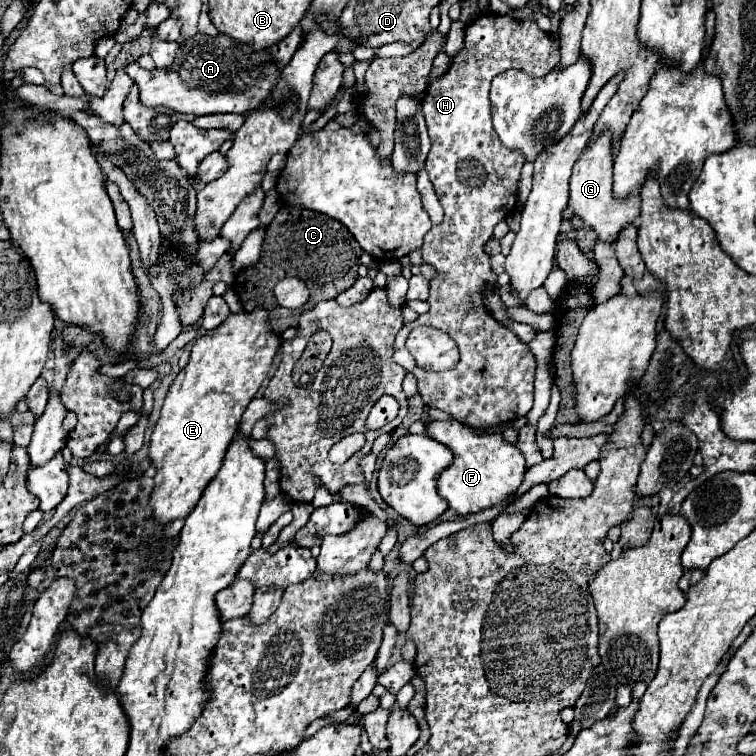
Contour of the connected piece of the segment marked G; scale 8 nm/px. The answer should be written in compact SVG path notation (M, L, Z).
M604 132L590 148L582 152L578 162L574 164L572 178L570 178L570 202L562 213L563 219L580 218L588 228L598 234L598 240L614 244L618 234L628 226L634 224L640 214L640 200L628 200L626 204L618 204L612 198L612 140L610 132Z

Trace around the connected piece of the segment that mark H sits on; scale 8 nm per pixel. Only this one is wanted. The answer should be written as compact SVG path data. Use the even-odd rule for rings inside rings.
M486 14L476 18L466 26L466 44L464 48L452 58L450 68L432 80L422 96L422 114L428 124L428 134L432 138L432 150L426 158L426 172L430 174L430 182L434 184L436 196L444 208L444 220L438 226L432 226L428 234L424 236L424 242L420 246L422 262L430 264L436 270L436 276L430 280L430 296L428 304L430 310L426 314L420 314L416 322L404 324L398 332L393 346L394 361L404 367L408 372L416 376L418 380L418 392L422 396L422 402L432 408L440 408L454 416L458 422L474 426L474 428L488 428L512 422L516 418L522 418L532 408L532 396L534 396L534 374L536 374L536 358L530 352L528 344L524 344L510 328L502 326L492 318L492 314L484 306L484 290L488 286L498 284L498 274L490 266L490 254L486 254L484 246L492 238L494 226L512 214L516 196L518 196L518 178L520 170L524 166L522 156L516 152L506 150L504 144L500 144L498 134L492 128L490 122L490 102L488 102L488 90L490 82L496 76L496 72L516 68L524 70L530 76L546 76L552 66L558 62L558 40L550 34L540 30L534 22L528 20L514 20L512 16L500 16L500 14ZM416 326L434 326L442 332L448 332L450 338L456 340L460 350L458 366L440 374L424 372L416 366L411 354L404 348L404 342L408 334Z

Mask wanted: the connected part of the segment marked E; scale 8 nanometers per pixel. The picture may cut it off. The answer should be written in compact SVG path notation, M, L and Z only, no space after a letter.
M260 308L254 312L230 314L228 320L220 324L216 330L210 330L194 340L190 360L170 384L168 394L164 398L164 406L160 410L160 418L154 424L154 430L150 436L148 458L150 458L150 464L156 468L156 476L154 476L154 488L148 504L154 510L152 518L162 528L170 526L178 518L186 518L190 514L190 508L194 508L194 504L198 502L202 488L206 488L206 484L222 468L224 454L230 446L232 436L238 430L240 418L246 406L250 404L250 400L256 396L260 384L264 382L278 346L280 346L280 336L272 332L268 324L268 314L266 310L260 310Z

